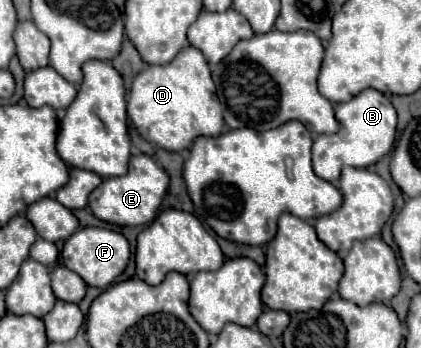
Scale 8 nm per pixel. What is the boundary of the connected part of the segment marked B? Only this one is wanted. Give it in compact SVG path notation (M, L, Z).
M365 89L351 101L337 103L335 119L341 123L341 129L335 135L319 135L313 141L313 171L317 177L337 183L343 165L369 167L391 151L396 138L397 113L383 93Z

